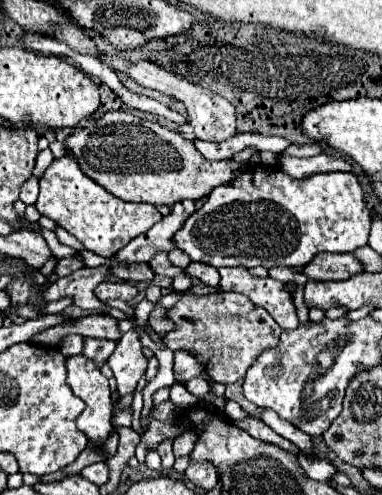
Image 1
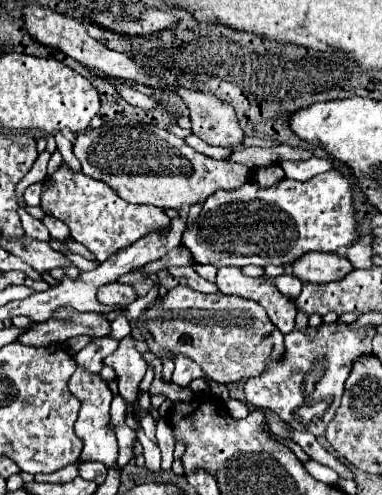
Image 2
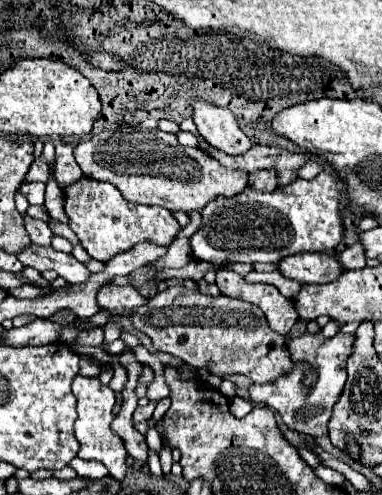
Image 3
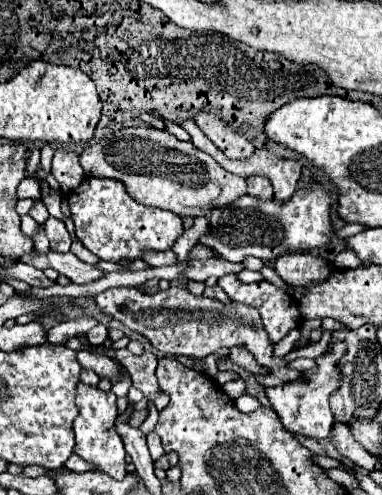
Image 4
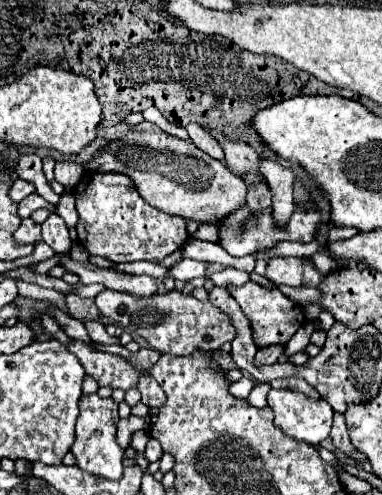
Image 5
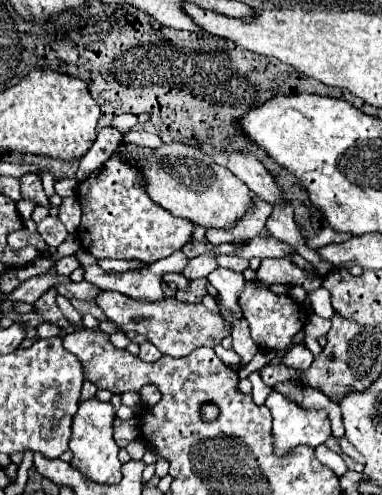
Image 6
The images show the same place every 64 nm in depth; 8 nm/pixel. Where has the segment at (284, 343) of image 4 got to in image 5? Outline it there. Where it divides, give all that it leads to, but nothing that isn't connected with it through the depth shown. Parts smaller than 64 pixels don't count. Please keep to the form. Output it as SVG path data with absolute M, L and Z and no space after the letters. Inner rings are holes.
M286 344L259 348L254 359L255 364L257 366L262 366L277 362L278 358L283 354L285 348Z

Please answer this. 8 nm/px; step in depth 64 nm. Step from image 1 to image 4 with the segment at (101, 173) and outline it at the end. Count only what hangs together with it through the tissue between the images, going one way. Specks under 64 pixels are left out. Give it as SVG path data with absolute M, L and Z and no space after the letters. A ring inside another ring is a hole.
M124 128L86 148L80 154L80 164L88 176L120 180L128 188L128 194L140 204L166 208L178 216L208 218L212 208L226 208L246 194L246 178L226 172L192 142L182 142L166 130Z

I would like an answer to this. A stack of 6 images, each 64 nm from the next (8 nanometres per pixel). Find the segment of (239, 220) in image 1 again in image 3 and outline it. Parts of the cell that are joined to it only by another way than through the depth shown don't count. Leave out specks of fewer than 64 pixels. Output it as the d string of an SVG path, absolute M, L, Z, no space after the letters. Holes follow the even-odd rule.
M318 174L312 180L294 180L286 188L276 188L270 194L246 188L240 196L212 200L202 212L202 228L192 236L192 252L198 260L212 264L234 264L234 262L280 262L284 256L300 252L326 252L342 242L342 220L338 214L338 190L336 178Z

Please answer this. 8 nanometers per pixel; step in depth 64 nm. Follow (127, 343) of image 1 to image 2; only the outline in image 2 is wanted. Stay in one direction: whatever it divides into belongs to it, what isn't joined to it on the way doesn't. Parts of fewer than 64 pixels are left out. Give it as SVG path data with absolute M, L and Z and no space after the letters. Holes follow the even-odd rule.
M132 336L120 340L120 346L114 354L104 358L104 364L116 370L118 376L118 390L120 396L126 400L126 416L132 416L132 406L138 400L138 384L146 374L146 362L142 360L140 352L134 348Z

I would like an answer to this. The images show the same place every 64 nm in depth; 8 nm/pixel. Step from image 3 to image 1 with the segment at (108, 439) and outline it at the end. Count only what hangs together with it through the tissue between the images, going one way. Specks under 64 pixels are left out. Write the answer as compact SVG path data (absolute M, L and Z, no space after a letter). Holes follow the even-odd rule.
M78 354L68 358L68 386L86 404L86 408L76 420L78 430L88 438L88 444L94 448L94 452L104 454L104 442L112 436L112 430L114 430L112 428L112 396L110 396L112 392L108 386L108 378L94 364L90 364L90 360L84 360L84 356Z

